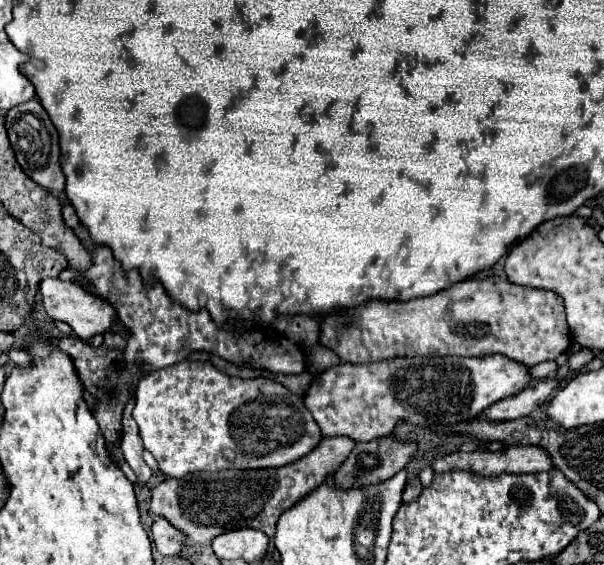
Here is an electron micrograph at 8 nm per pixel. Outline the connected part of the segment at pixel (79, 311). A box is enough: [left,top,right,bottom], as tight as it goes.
[39,278,115,340]

